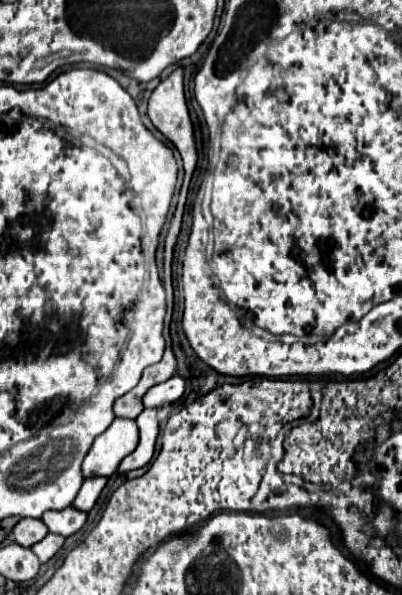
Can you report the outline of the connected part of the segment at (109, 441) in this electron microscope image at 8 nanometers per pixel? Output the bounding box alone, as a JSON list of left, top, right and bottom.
[82,418,138,476]

